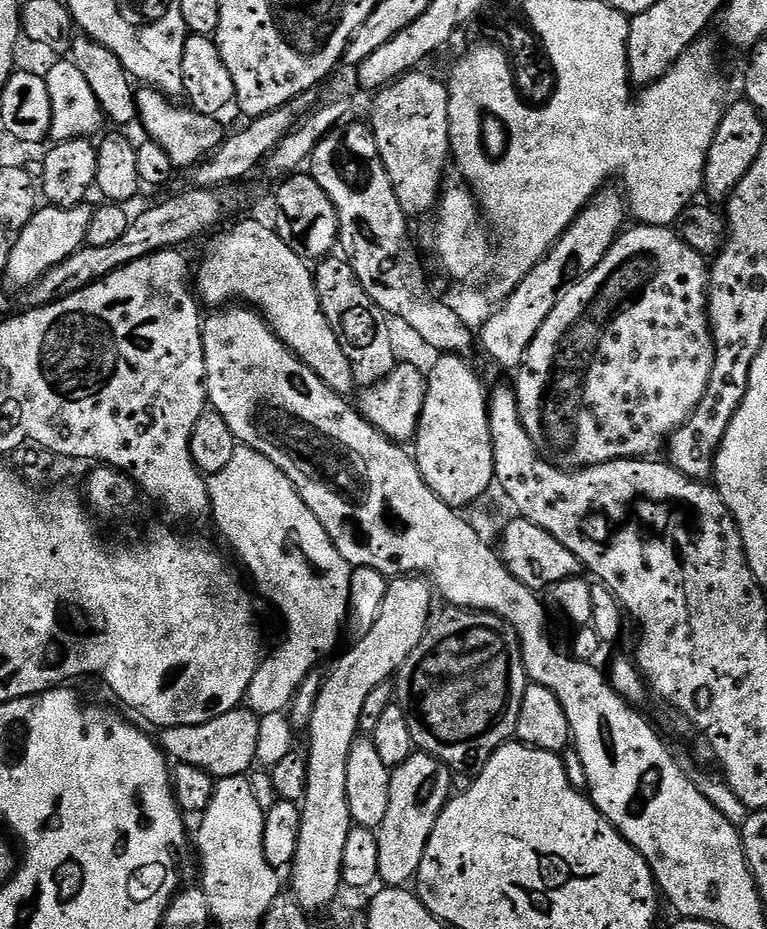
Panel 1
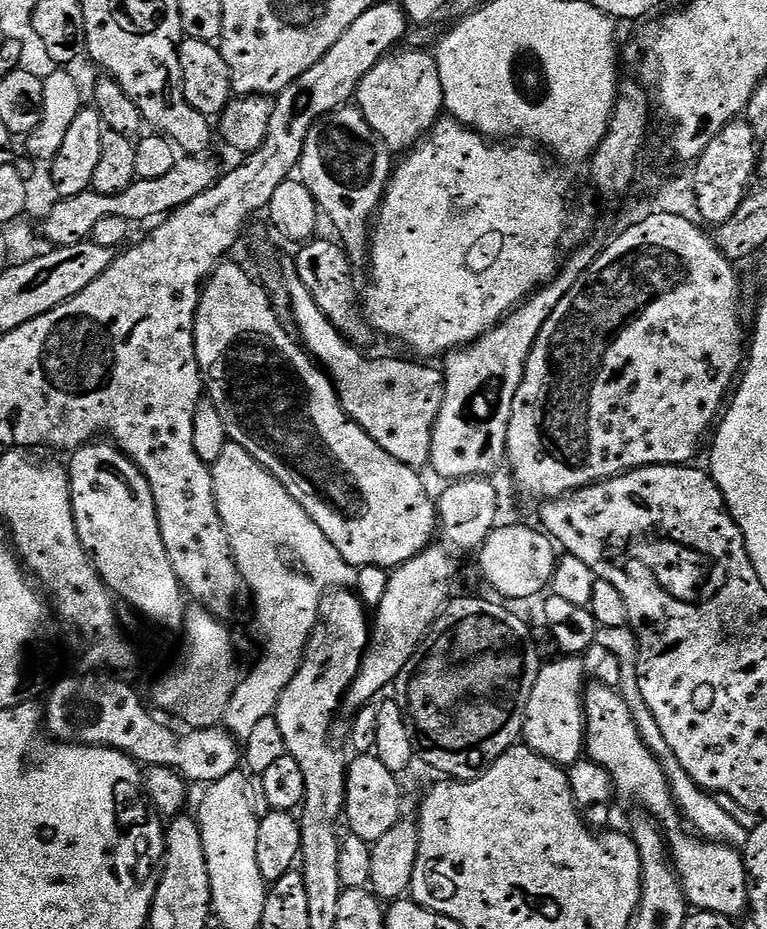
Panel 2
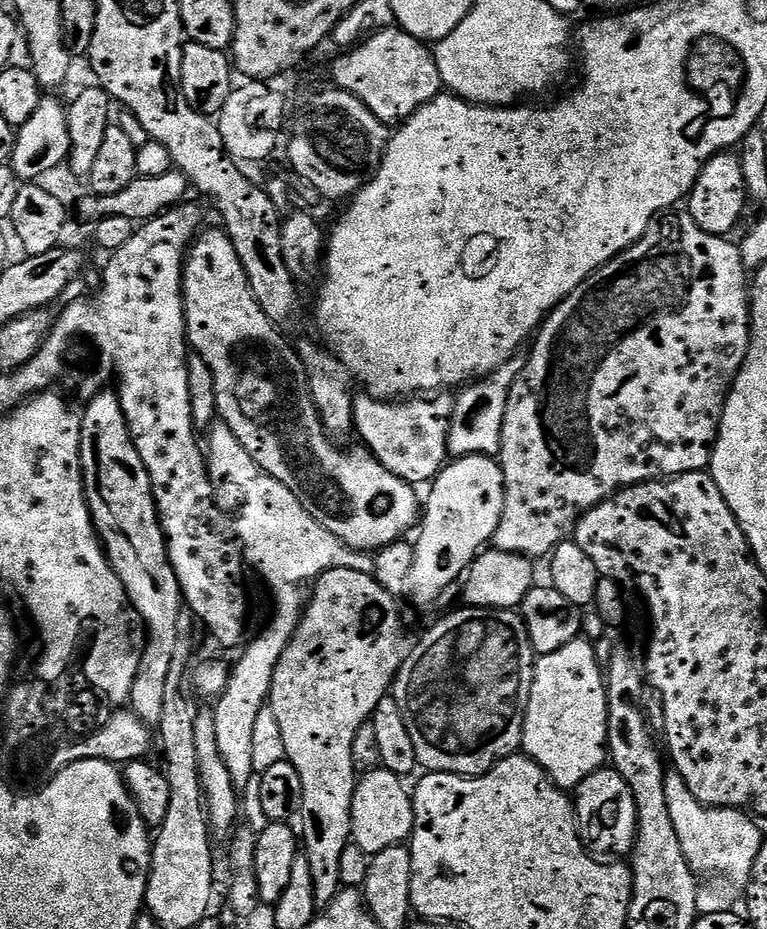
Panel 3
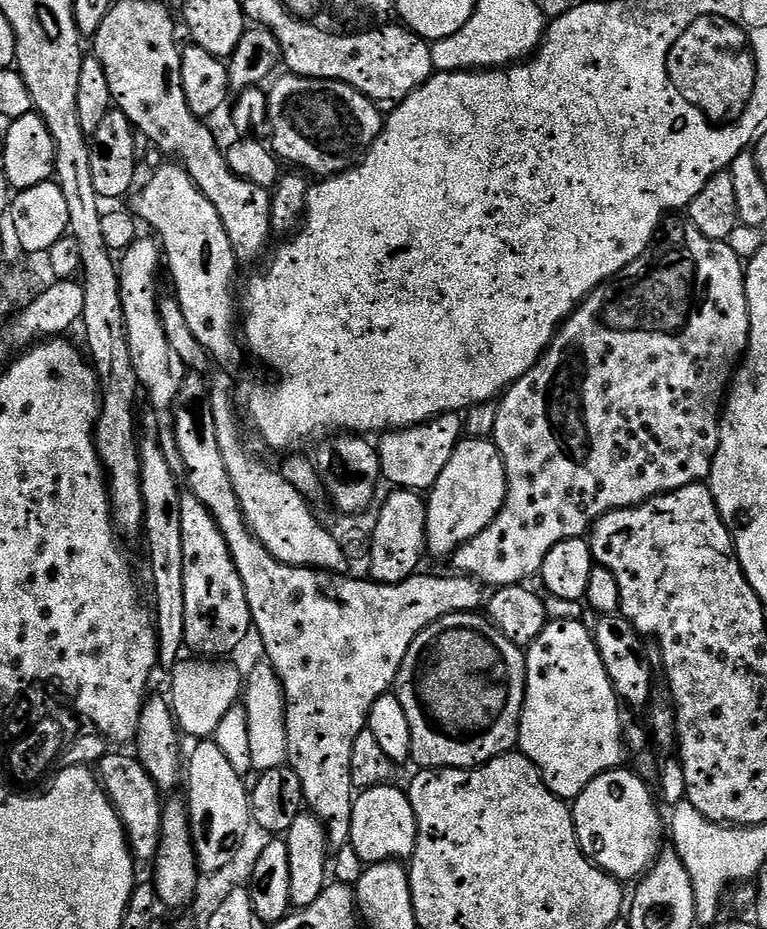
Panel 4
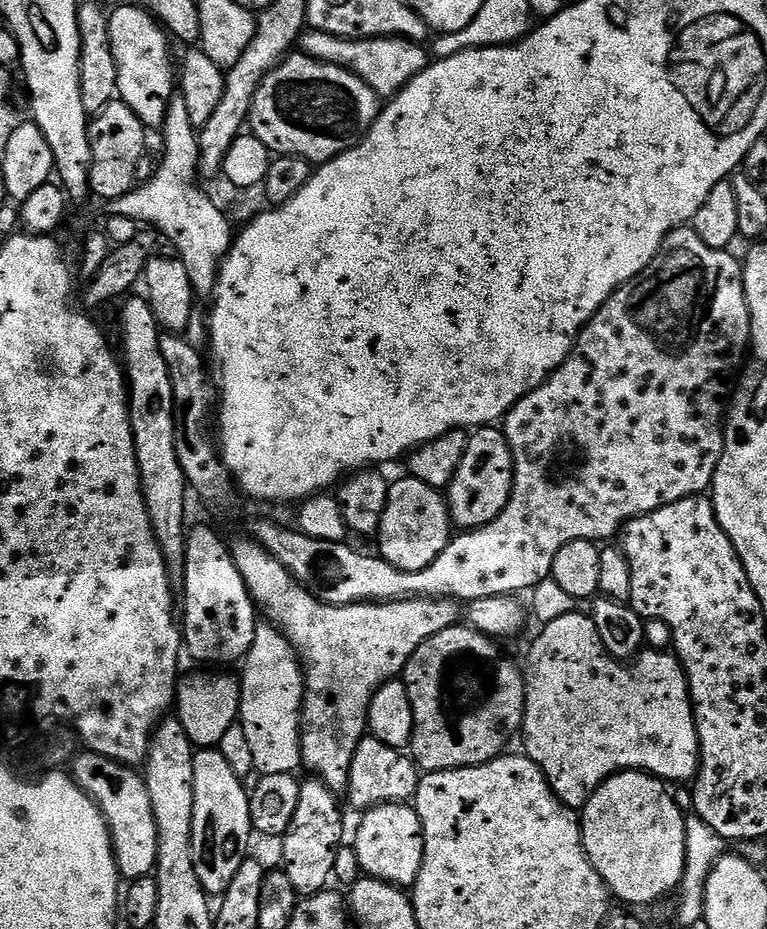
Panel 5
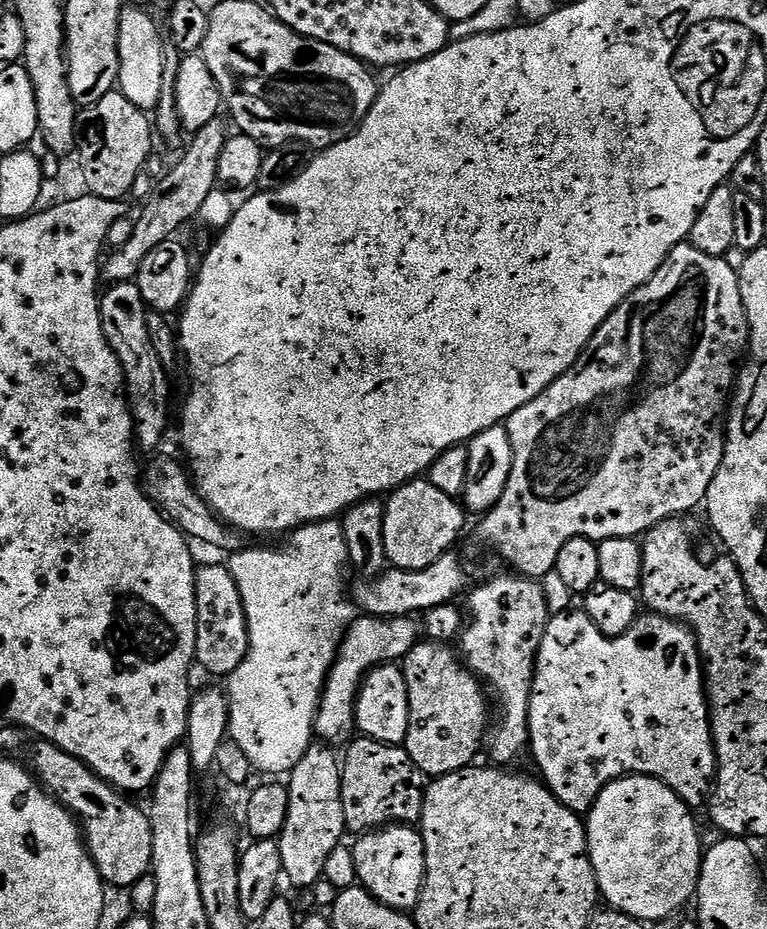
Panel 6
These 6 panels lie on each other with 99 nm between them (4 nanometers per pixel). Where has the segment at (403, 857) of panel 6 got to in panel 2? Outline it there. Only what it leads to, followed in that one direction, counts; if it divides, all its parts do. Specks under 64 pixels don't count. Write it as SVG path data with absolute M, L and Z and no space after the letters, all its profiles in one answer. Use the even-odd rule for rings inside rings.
M360 754L356 761L346 768L344 781L343 819L348 820L347 831L351 835L369 842L375 842L386 834L386 830L394 827L402 818L400 812L400 784L397 773L386 770L382 762L374 754Z

